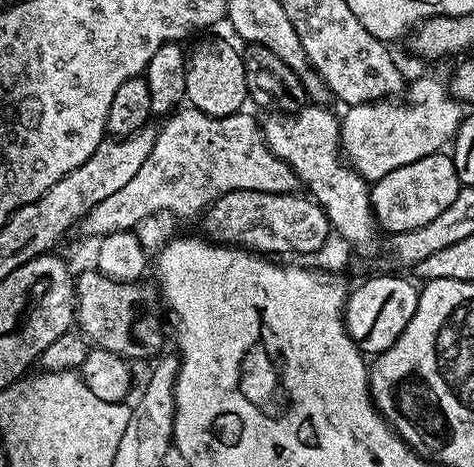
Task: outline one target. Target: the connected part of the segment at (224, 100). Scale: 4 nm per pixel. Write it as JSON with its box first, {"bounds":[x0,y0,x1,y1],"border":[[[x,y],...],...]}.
{"bounds":[186,36,246,117],"border":[[[219,36],[200,37],[186,53],[186,101],[211,117],[227,117],[240,111],[246,104],[246,70],[241,52]]]}

